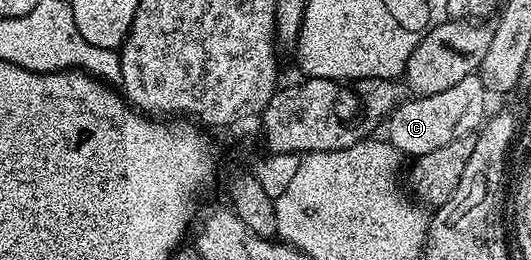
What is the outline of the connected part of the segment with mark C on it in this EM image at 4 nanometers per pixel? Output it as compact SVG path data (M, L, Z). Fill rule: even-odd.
M479 73L458 80L458 84L446 88L446 92L434 92L434 96L425 98L409 97L409 102L401 101L388 115L386 141L404 156L434 152L434 148L442 148L442 144L450 144L450 140L458 140L458 136L476 134L486 121L484 109L488 106L488 98L489 91L484 89Z

